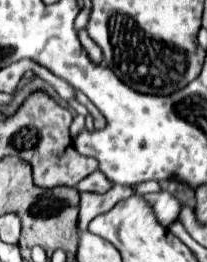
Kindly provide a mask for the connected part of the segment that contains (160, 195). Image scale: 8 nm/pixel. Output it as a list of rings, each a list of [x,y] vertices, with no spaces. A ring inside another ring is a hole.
[[[161,190],[157,194],[147,194],[145,196],[151,204],[151,208],[155,210],[155,216],[159,220],[159,224],[163,224],[165,228],[171,226],[171,222],[179,220],[179,212],[181,212],[181,202],[167,190]]]

